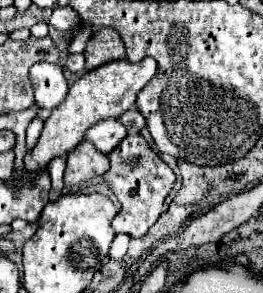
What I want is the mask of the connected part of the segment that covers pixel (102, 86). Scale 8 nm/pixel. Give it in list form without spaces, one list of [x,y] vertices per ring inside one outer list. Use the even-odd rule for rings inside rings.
[[[145,57],[139,63],[131,63],[127,59],[121,61],[109,61],[93,71],[85,71],[81,79],[77,79],[69,87],[67,99],[51,113],[51,117],[45,121],[45,127],[41,131],[41,137],[33,151],[25,155],[23,163],[27,169],[45,169],[45,165],[57,157],[65,155],[71,149],[79,145],[83,139],[85,129],[93,127],[95,123],[103,119],[119,119],[127,109],[135,105],[137,93],[143,89],[145,83],[151,81],[151,77],[157,73],[157,61],[151,57]]]

